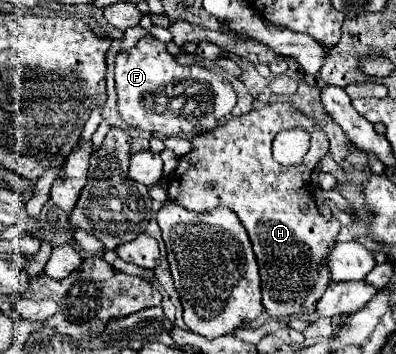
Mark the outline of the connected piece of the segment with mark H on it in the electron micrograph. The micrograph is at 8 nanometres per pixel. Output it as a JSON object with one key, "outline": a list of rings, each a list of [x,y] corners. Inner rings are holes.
{"outline":[[[272,103],[248,115],[232,117],[212,133],[190,139],[192,151],[180,157],[178,167],[168,177],[170,201],[188,211],[204,213],[214,207],[230,207],[248,231],[260,277],[262,305],[270,317],[312,313],[314,303],[330,283],[326,253],[340,231],[336,219],[326,221],[308,193],[310,173],[328,153],[328,139],[314,121],[294,111],[288,103]],[[300,127],[310,133],[310,149],[300,165],[284,167],[272,159],[272,141],[284,131]]]}

